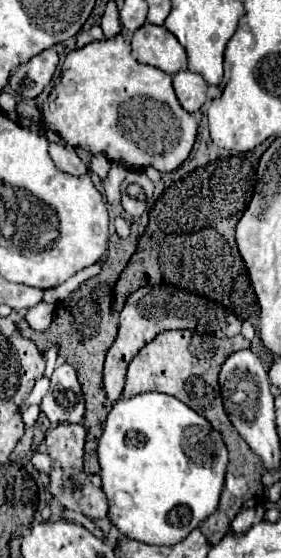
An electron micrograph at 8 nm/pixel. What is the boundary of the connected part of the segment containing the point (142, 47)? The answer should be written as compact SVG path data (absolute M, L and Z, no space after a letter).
M143 24L131 40L133 56L149 66L155 66L167 74L177 74L187 68L187 54L179 40L165 28Z

